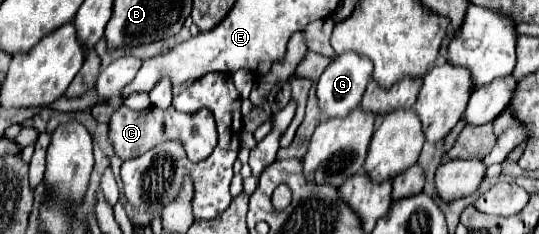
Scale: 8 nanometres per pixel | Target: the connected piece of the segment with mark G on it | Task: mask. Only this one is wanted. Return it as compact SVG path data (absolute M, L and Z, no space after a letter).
M345 52L341 56L335 56L333 62L325 68L321 78L317 80L317 102L319 102L321 114L327 118L349 116L349 112L353 112L361 102L365 86L371 80L371 70L373 70L373 62L355 52Z

